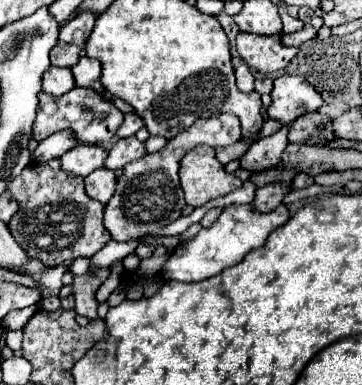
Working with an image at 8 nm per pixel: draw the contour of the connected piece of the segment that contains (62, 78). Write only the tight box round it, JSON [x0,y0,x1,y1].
[43,66,75,96]

